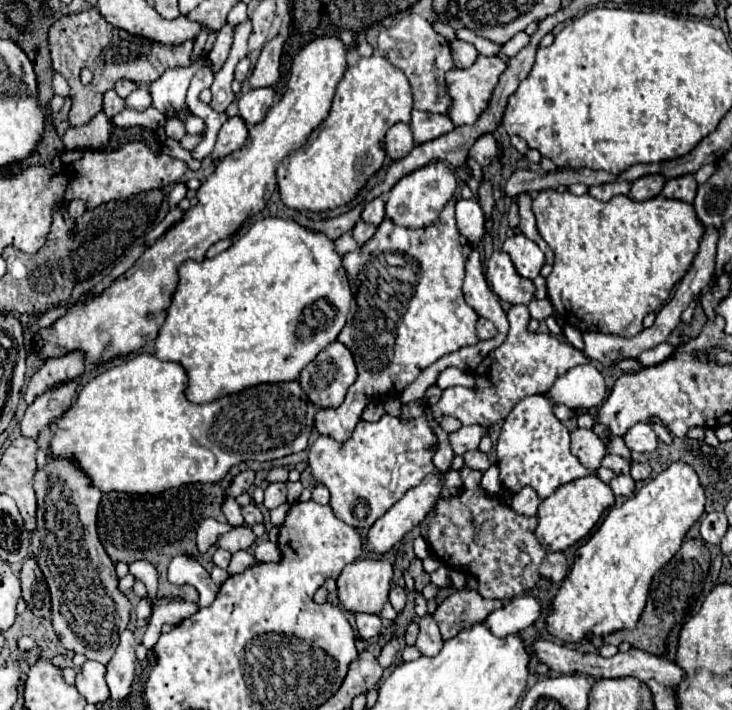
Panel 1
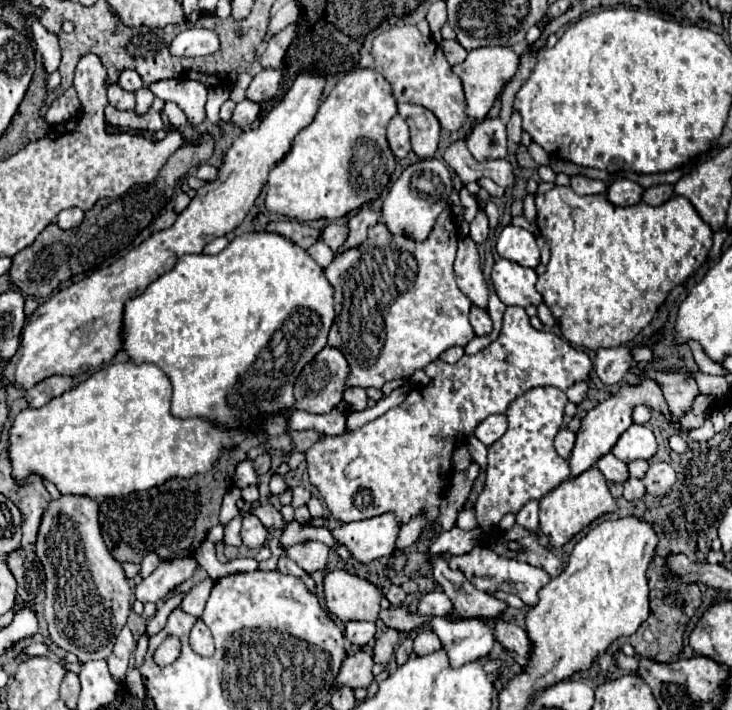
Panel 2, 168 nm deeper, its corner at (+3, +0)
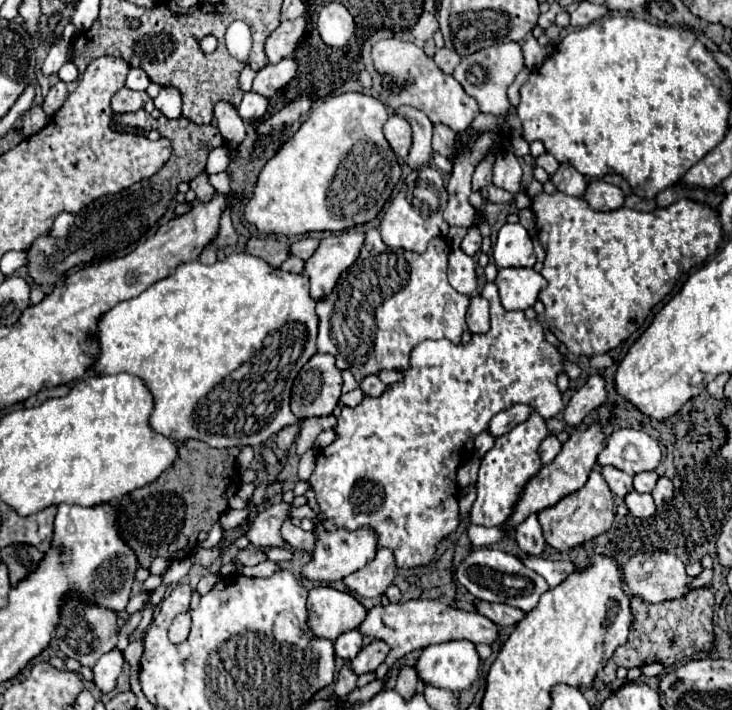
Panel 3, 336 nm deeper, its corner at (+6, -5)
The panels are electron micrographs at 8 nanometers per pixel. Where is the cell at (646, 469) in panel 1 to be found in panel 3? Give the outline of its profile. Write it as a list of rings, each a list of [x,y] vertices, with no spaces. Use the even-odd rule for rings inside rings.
[[[665,475],[659,477],[659,481],[657,481],[657,485],[655,485],[655,489],[653,489],[651,495],[653,495],[657,507],[661,507],[663,503],[667,503],[673,497],[673,483],[671,483],[671,479],[665,477]]]

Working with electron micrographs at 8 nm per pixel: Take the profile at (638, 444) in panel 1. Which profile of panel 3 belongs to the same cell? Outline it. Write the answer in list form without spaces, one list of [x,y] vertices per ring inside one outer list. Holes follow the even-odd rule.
[[[617,429],[607,437],[607,447],[599,453],[599,465],[613,465],[629,475],[653,471],[661,461],[657,441],[645,431]]]

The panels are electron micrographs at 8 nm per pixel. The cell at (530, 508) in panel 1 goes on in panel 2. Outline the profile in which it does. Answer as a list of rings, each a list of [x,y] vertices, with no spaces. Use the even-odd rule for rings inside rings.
[[[530,500],[518,514],[516,514],[516,524],[524,526],[530,532],[538,532],[540,524],[538,524],[538,502]]]

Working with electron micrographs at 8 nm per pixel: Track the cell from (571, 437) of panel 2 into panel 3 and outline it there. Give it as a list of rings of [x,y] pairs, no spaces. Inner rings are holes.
[[[549,435],[541,445],[539,445],[539,455],[541,455],[541,459],[543,459],[543,463],[547,465],[547,463],[551,463],[557,455],[559,455],[559,451],[561,451],[561,441],[555,437],[555,435]]]

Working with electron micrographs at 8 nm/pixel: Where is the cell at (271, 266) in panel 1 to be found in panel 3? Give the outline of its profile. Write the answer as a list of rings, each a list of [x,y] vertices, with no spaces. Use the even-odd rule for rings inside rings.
[[[231,253],[223,261],[217,261],[213,265],[203,265],[199,261],[193,263],[181,263],[177,271],[157,283],[153,283],[149,289],[145,289],[139,297],[127,299],[117,303],[111,311],[99,319],[99,345],[101,345],[101,355],[97,363],[93,365],[97,371],[103,375],[113,375],[113,373],[133,373],[141,377],[147,387],[151,389],[155,397],[155,407],[151,415],[151,427],[167,435],[169,439],[183,441],[183,439],[199,439],[205,441],[211,447],[223,449],[223,447],[259,447],[263,445],[271,435],[279,433],[283,427],[299,423],[299,419],[291,413],[289,409],[289,395],[291,395],[291,385],[301,371],[301,367],[317,353],[315,341],[317,341],[317,329],[319,329],[319,317],[315,313],[317,301],[309,295],[309,279],[303,273],[287,273],[283,269],[271,267],[265,259],[255,257],[251,253]]]

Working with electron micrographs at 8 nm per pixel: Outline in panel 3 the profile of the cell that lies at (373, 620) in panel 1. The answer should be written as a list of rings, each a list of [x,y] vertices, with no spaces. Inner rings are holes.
[[[359,629],[347,631],[335,641],[335,655],[341,659],[353,659],[363,647],[363,633]]]

